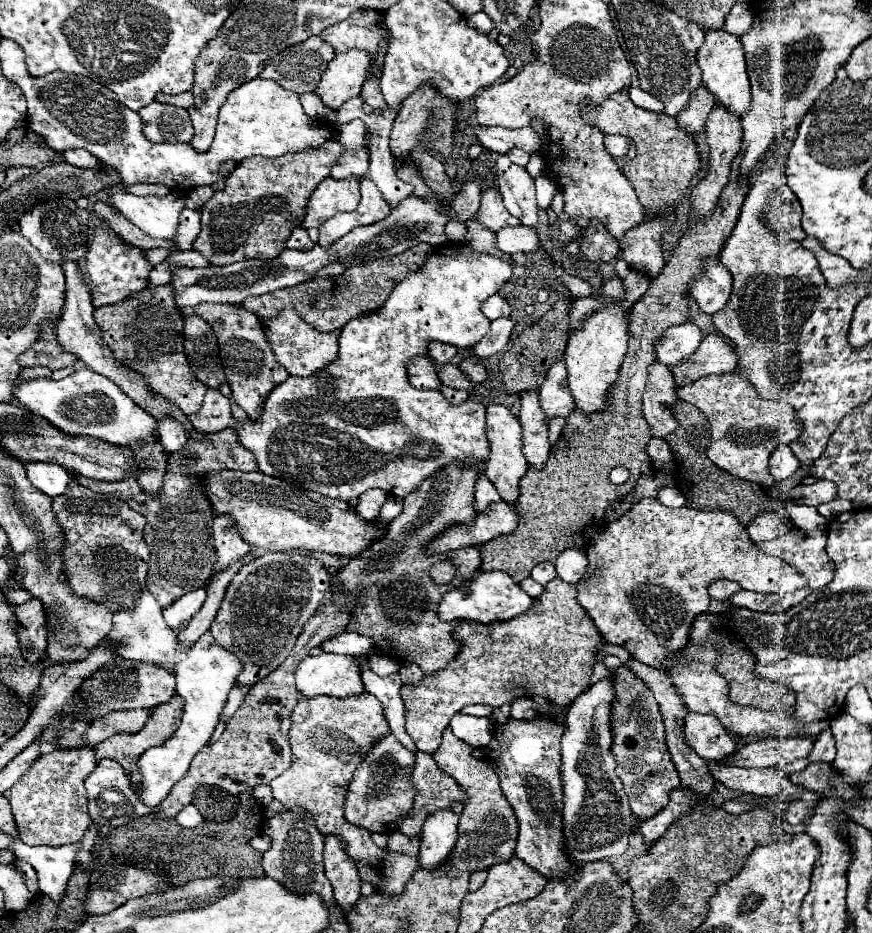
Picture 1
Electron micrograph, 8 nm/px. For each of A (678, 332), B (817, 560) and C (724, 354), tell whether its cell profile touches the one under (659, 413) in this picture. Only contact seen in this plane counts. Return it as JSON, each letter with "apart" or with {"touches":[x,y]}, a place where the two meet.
{"A":{"touches":[662,363]},"B":"apart","C":{"touches":[672,377]}}

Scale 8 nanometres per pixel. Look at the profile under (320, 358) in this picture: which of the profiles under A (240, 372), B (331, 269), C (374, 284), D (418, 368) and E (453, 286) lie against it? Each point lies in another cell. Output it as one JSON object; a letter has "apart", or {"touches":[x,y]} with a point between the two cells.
{"A":{"touches":[271,349]},"B":"apart","C":{"touches":[300,317]},"D":"apart","E":{"touches":[325,365]}}

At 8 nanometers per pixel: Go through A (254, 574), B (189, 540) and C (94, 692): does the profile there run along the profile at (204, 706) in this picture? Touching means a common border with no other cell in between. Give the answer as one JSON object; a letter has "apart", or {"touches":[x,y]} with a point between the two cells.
{"A":{"touches":[228,651]},"B":{"touches":[155,598]},"C":{"touches":[155,663]}}

